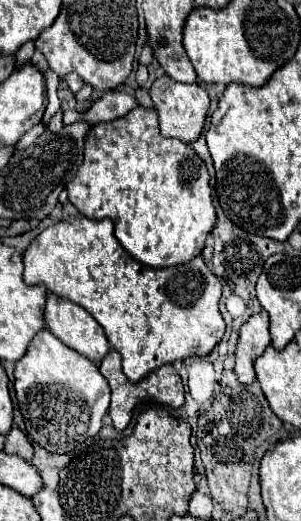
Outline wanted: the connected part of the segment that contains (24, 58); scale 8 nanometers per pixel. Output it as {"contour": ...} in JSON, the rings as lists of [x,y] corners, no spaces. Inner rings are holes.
{"contour":[[[29,41],[25,43],[16,53],[17,62],[21,63],[21,65],[30,63],[31,57],[33,56],[35,50],[36,47],[34,41]]]}

